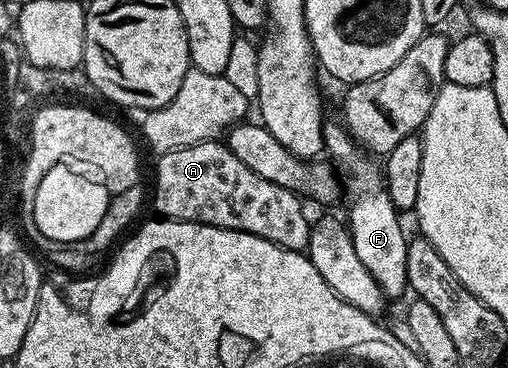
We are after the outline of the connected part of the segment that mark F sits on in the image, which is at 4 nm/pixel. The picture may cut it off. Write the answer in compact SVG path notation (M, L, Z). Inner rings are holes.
M328 121L324 124L324 151L338 168L343 190L352 191L352 204L348 207L346 224L353 237L354 250L362 265L381 287L381 293L389 300L396 299L403 291L409 290L406 277L409 236L404 235L404 227L400 224L401 216L388 196L381 164L376 164L377 160L352 138L347 127L336 123Z

